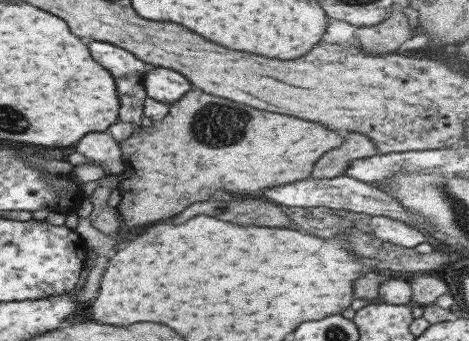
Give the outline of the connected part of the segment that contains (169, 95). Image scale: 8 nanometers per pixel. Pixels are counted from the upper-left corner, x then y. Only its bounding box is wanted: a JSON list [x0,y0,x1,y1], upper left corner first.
[141,67,192,104]

